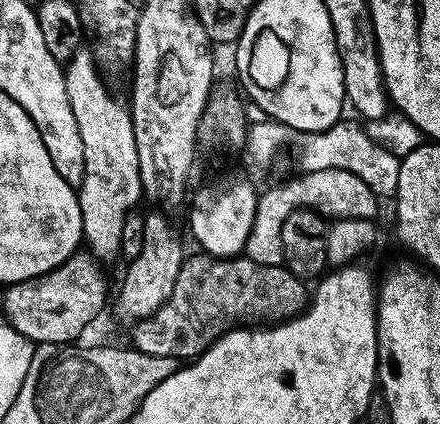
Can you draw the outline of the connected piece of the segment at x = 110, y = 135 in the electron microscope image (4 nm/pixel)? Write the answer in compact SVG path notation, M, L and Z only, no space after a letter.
M86 47L76 49L71 60L65 65L65 87L69 91L69 107L73 107L73 119L77 119L77 131L81 131L81 147L85 147L83 181L77 186L83 241L96 258L104 259L103 257L113 255L115 257L120 252L119 244L125 217L139 205L138 201L143 197L143 184L137 163L137 139L133 139L131 110L107 90L106 83L99 78L99 72L101 69L92 50Z

